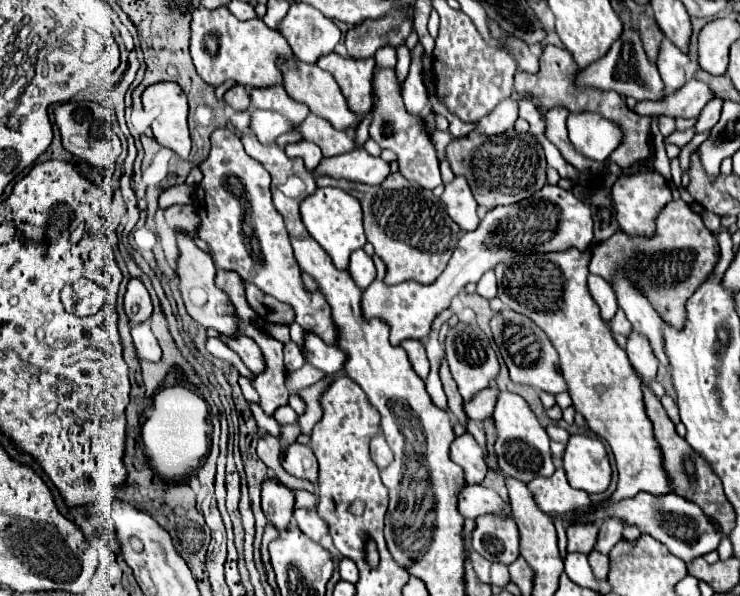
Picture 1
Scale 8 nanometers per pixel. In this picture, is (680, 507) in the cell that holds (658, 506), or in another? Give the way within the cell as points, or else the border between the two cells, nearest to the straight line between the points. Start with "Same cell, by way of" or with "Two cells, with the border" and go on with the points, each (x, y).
Same cell, by way of (669, 505)

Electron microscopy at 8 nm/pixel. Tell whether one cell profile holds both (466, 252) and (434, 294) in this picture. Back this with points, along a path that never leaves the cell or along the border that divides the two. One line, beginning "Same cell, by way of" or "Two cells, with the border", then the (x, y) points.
Same cell, by way of (452, 274)

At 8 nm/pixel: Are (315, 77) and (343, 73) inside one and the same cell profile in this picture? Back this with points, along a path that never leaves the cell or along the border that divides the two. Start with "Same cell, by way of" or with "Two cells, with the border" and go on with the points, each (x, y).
Two cells, with the border (317, 64), (322, 70), (325, 70), (334, 77), (350, 108), (359, 114), (360, 120)

